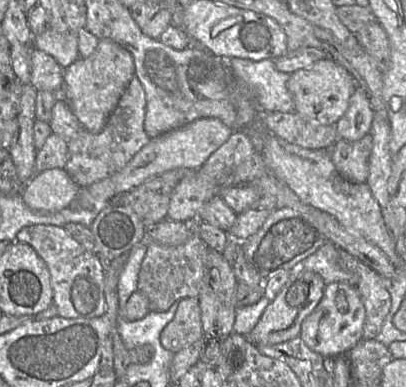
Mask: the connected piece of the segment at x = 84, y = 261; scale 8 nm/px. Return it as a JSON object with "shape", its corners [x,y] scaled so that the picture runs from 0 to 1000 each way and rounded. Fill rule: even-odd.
{"shape":[[[86,579],[54,589],[39,620],[76,633],[113,680],[131,744],[140,817],[185,822],[249,819],[261,806],[259,677],[209,643],[148,584]]]}

